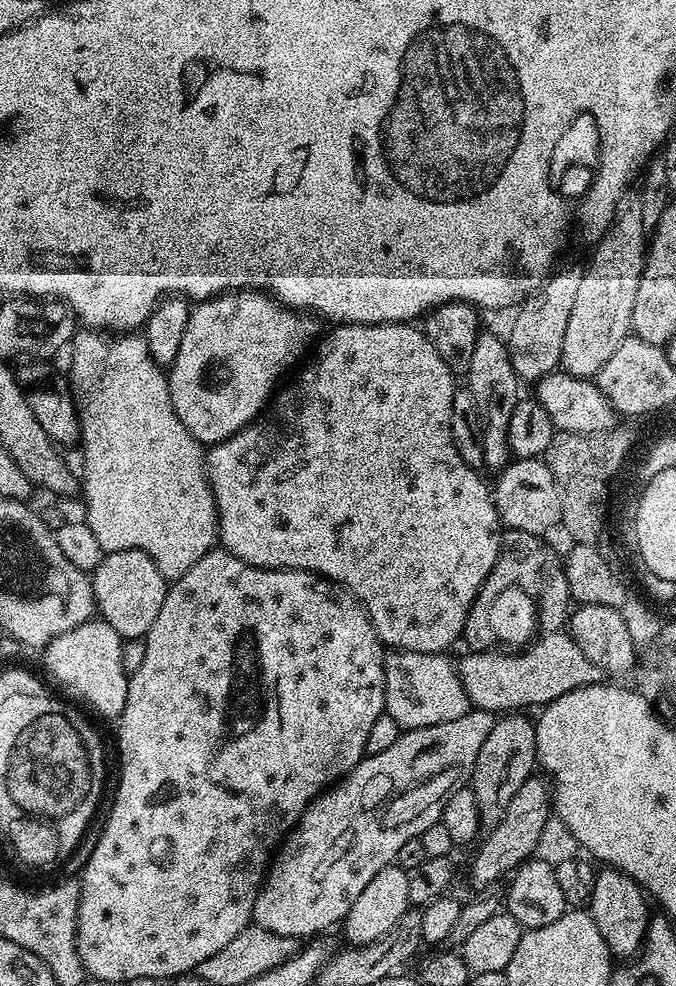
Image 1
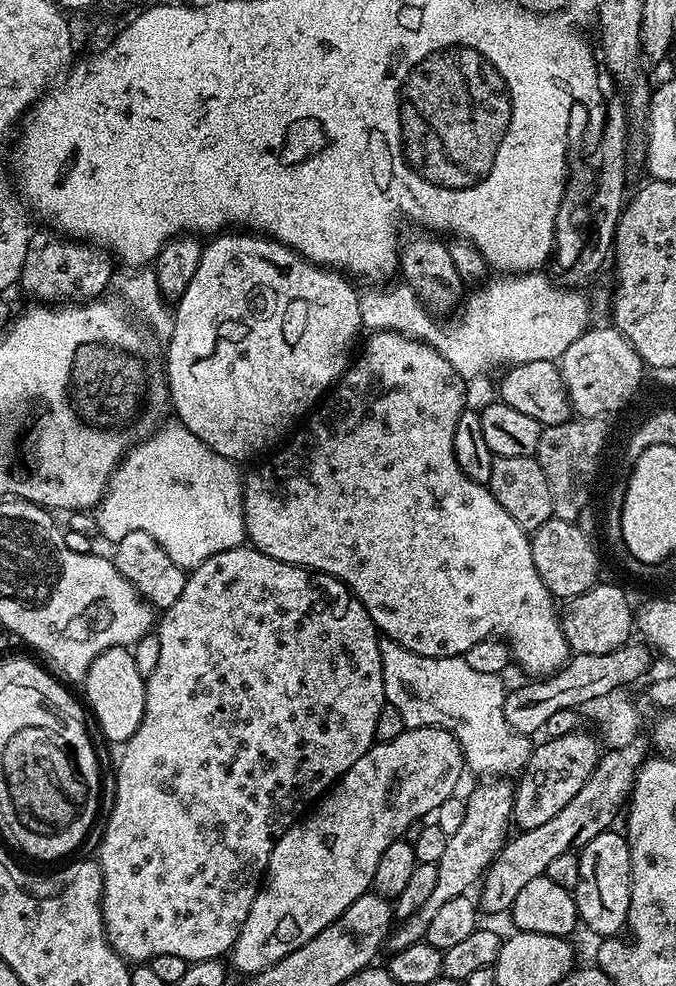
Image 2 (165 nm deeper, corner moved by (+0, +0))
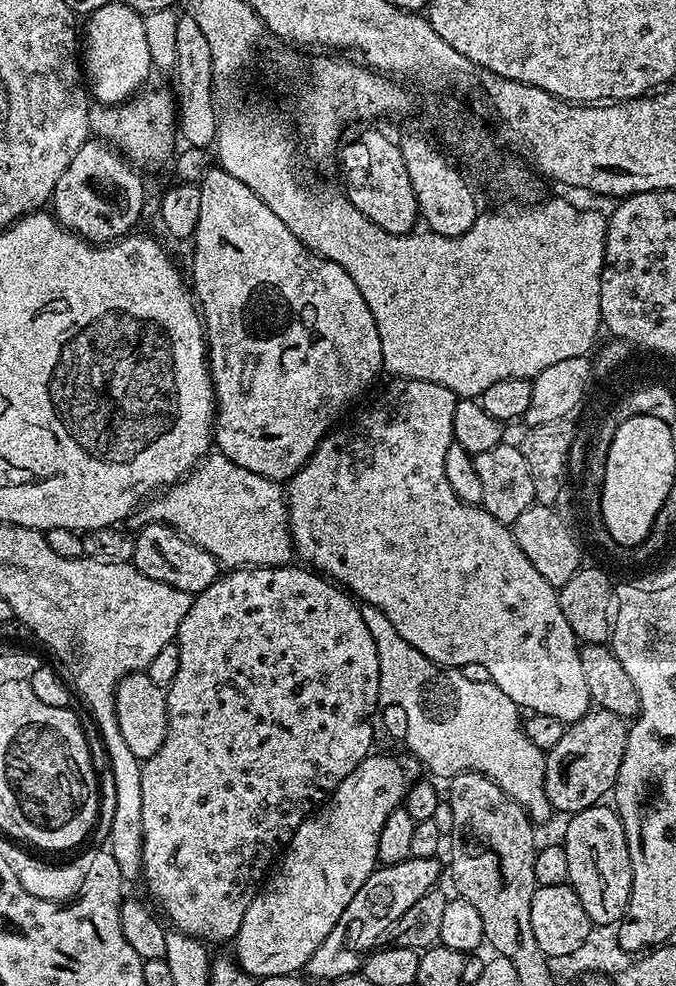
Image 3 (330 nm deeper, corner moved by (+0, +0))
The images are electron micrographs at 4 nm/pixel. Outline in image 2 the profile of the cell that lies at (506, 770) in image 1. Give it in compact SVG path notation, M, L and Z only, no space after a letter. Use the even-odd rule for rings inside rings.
M494 778L480 783L469 796L465 797L466 815L462 821L461 828L448 838L446 851L442 858L438 858L435 864L438 870L438 883L430 898L426 898L422 910L418 910L405 920L399 921L391 929L386 941L386 948L389 953L406 950L406 946L414 946L421 943L427 937L430 930L430 922L435 918L437 911L450 898L458 898L469 891L468 887L475 885L483 877L484 873L492 864L492 859L504 849L509 839L510 831L508 826L512 824L512 808L515 789L513 785L502 778Z

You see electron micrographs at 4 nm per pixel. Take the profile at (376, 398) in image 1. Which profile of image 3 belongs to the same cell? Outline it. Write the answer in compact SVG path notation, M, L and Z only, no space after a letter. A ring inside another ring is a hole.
M399 378L391 381L392 385L353 422L349 428L333 430L324 437L324 440L316 449L310 459L304 464L303 468L299 468L292 476L292 479L286 484L286 499L288 502L288 529L292 535L292 547L295 555L300 556L305 565L309 569L315 570L317 573L323 574L325 577L331 578L339 587L347 590L357 601L369 604L377 608L382 614L386 614L386 618L390 618L390 626L394 626L394 630L398 630L398 634L402 634L402 638L406 638L406 642L410 642L410 646L414 646L414 650L418 650L422 654L426 654L426 658L430 658L436 664L442 664L445 668L463 668L467 664L476 663L478 666L484 666L490 673L490 678L493 684L498 686L498 690L502 690L502 694L506 694L510 698L510 702L514 702L517 706L528 714L538 716L549 716L555 720L559 720L561 725L567 726L578 722L583 716L588 715L593 707L592 699L590 698L590 690L586 687L586 677L582 670L582 658L580 657L581 645L576 639L574 630L570 630L570 626L566 622L566 614L562 614L562 606L557 589L550 586L550 582L546 582L546 578L542 578L542 574L538 574L538 570L534 570L534 566L530 566L530 558L526 558L526 554L522 554L522 550L518 546L515 536L512 534L509 525L498 522L498 518L494 518L489 514L483 506L467 504L458 498L458 494L454 494L454 490L450 490L450 482L446 482L446 450L450 450L450 446L454 443L452 435L454 434L454 406L456 405L457 397L446 386L438 386L434 382L422 382L421 380L401 380Z

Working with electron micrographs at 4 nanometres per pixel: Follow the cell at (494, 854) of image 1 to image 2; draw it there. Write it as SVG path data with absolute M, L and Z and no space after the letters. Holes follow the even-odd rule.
M577 730L545 738L541 744L537 743L533 747L524 771L519 773L514 784L515 796L511 819L517 829L533 828L550 822L562 806L566 806L570 798L582 789L586 780L594 773L602 755L601 745L597 737L593 736L583 730Z

